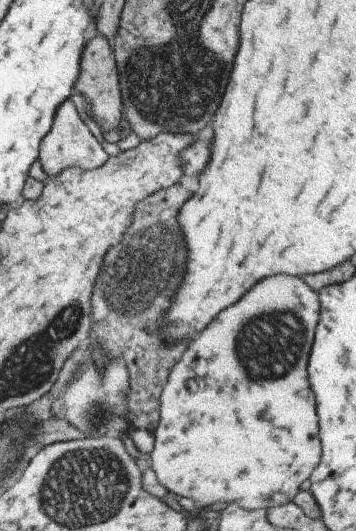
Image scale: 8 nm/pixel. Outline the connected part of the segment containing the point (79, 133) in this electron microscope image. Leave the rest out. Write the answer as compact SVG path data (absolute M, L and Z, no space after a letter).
M70 99L65 103L61 103L61 107L55 113L51 131L45 135L40 145L38 159L45 174L49 178L55 177L63 169L73 166L83 169L95 169L95 167L101 167L107 161L107 157L108 154L101 143L97 142L93 133L79 116L75 104Z

